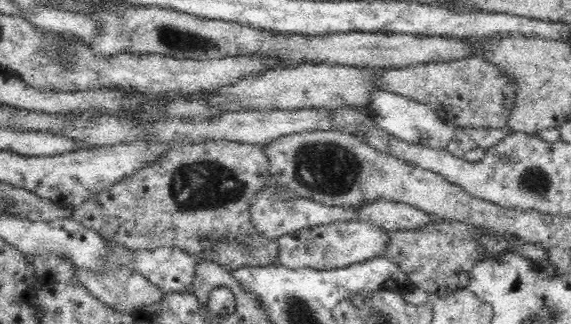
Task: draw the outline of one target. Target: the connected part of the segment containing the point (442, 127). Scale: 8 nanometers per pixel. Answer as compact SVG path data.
M378 92L372 102L372 116L380 130L404 142L423 145L432 150L448 150L454 138L455 126L440 118L426 104L390 92Z

